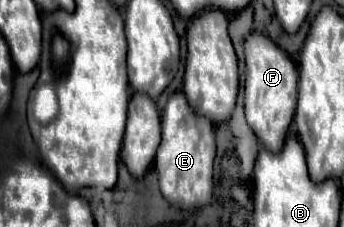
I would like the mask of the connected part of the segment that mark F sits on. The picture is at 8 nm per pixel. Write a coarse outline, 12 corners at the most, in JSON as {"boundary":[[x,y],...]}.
{"boundary":[[269,37],[245,41],[245,117],[281,151],[299,73]]}

